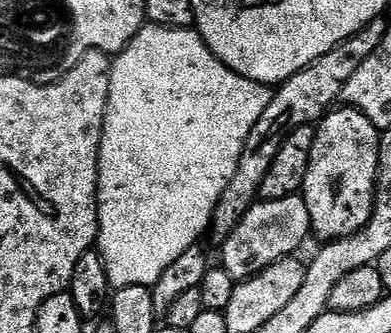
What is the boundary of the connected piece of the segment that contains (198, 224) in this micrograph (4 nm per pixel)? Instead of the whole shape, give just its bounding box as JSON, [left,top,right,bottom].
[97,25,272,290]

